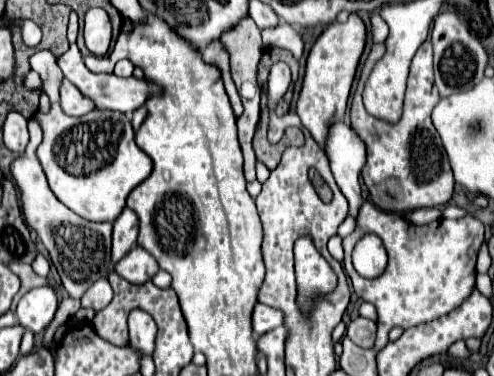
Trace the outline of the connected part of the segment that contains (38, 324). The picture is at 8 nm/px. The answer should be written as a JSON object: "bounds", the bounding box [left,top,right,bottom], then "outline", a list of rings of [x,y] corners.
{"bounds":[17,286,57,332],"outline":[[[39,286],[29,290],[17,304],[17,320],[21,326],[29,328],[31,332],[43,332],[57,310],[57,294],[47,286]]]}

